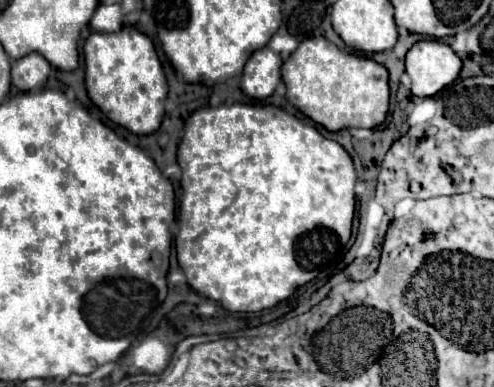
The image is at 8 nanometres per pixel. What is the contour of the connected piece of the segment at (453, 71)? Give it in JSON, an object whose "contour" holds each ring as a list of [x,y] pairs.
{"contour":[[[419,40],[407,52],[407,74],[415,96],[435,96],[441,88],[455,82],[461,72],[459,56],[439,40]]]}

